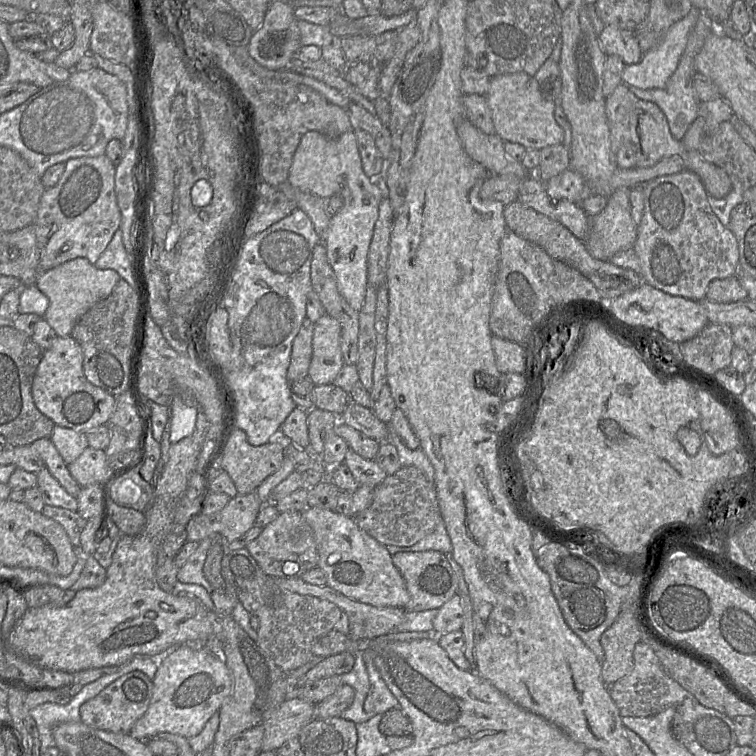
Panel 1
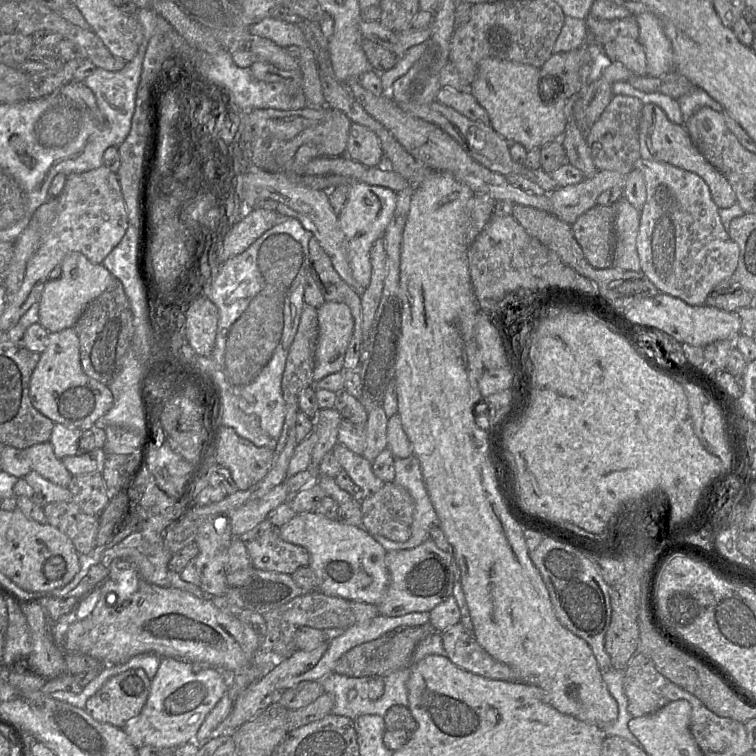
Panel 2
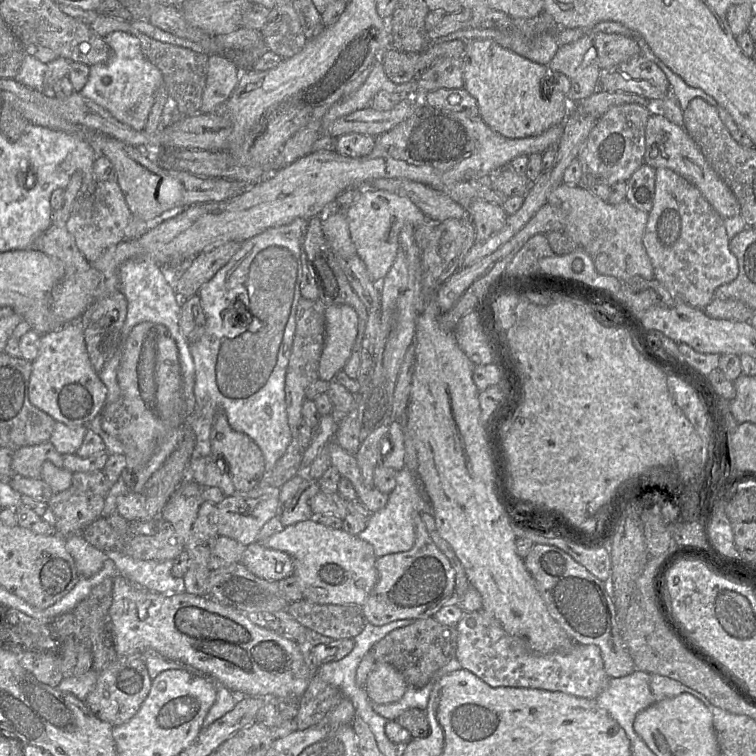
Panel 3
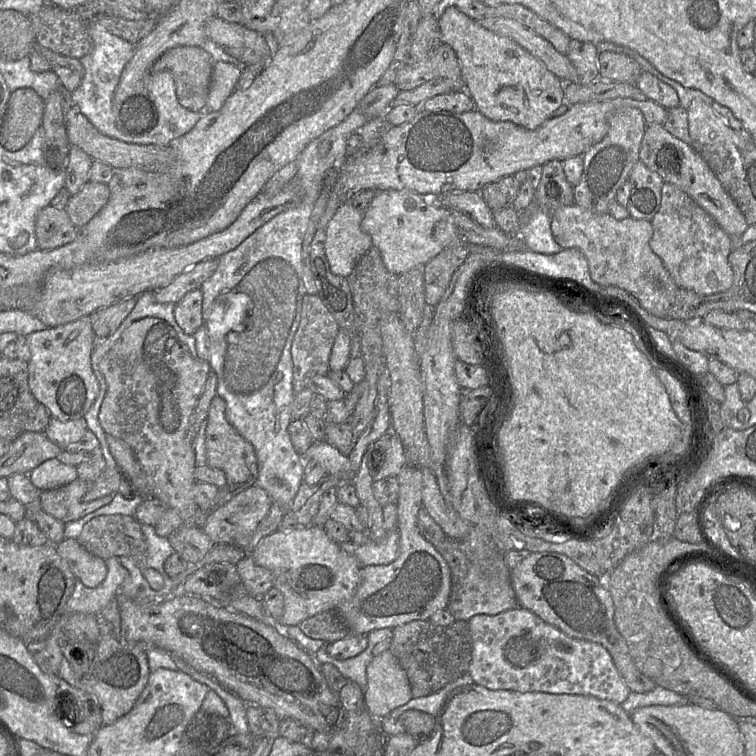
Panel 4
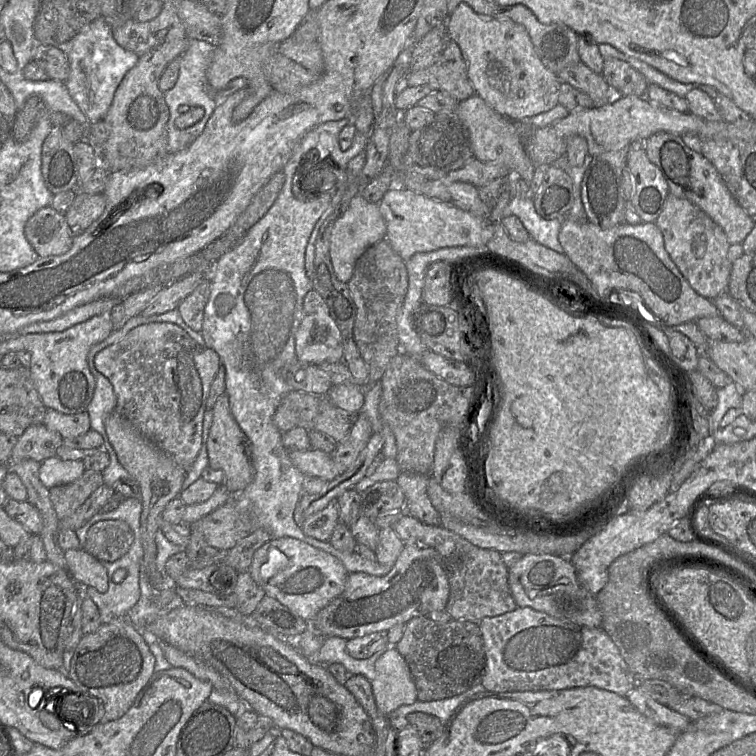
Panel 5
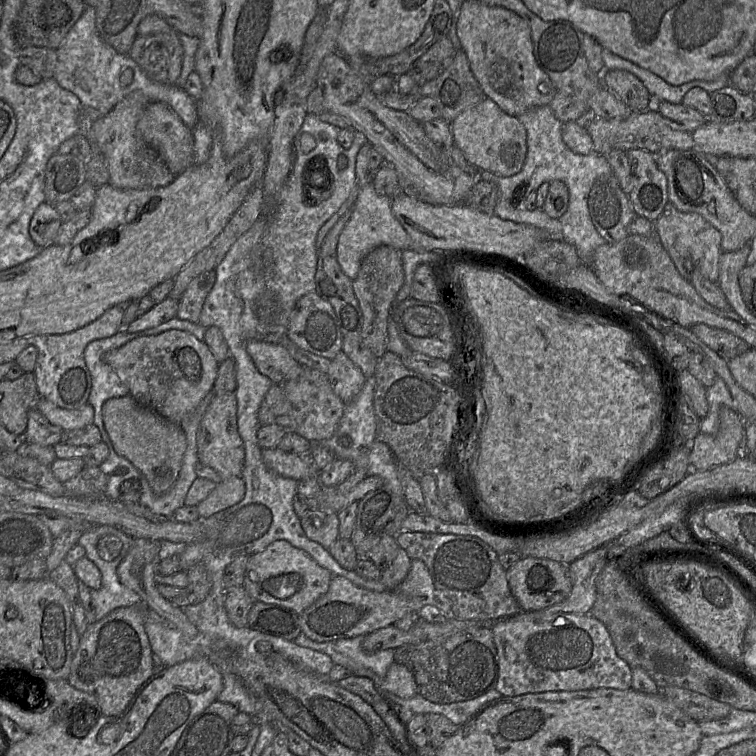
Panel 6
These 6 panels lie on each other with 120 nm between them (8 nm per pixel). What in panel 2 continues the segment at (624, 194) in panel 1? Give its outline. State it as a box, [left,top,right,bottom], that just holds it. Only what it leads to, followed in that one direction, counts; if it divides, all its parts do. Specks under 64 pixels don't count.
[572,205,615,269]

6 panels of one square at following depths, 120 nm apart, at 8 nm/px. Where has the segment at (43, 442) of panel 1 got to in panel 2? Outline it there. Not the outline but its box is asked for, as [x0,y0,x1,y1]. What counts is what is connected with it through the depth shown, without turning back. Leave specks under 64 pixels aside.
[25,442,73,487]

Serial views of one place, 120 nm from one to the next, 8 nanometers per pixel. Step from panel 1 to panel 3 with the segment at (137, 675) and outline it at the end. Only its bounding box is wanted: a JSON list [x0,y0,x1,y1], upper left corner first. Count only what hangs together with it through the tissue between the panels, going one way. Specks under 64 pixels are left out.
[85,656,151,727]

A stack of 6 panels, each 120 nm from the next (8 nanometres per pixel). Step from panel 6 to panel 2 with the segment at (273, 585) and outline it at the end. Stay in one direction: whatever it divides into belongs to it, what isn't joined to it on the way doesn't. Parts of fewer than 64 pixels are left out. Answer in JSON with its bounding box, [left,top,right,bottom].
[279,511,389,605]

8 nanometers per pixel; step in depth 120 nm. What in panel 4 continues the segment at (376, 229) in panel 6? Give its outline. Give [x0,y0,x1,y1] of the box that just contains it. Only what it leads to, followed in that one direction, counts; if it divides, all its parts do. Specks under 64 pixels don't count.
[325,201,372,278]

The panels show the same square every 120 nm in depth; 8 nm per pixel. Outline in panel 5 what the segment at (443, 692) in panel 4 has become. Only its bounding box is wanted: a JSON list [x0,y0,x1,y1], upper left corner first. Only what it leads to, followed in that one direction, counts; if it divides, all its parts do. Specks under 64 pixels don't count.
[396,683,487,725]

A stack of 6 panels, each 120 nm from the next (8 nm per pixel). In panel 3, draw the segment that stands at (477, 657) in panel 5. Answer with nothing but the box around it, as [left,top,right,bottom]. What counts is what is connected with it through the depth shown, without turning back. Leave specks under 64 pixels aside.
[369,617,457,688]

